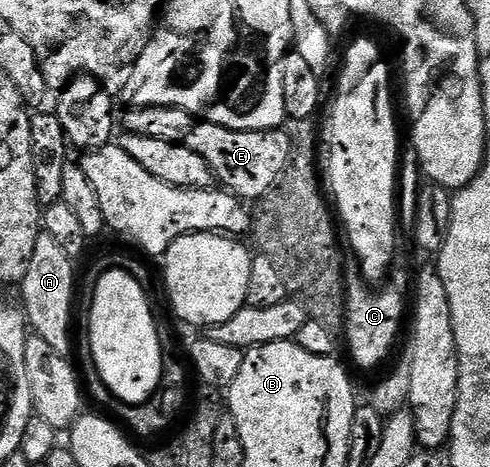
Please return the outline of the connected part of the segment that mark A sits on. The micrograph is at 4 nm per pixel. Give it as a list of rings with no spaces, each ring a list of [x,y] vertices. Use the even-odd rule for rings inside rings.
[[[40,230],[37,245],[33,245],[33,257],[25,273],[22,310],[25,312],[30,330],[40,335],[57,353],[70,356],[71,352],[71,302],[75,299],[76,264],[65,254],[65,249],[49,233]]]

